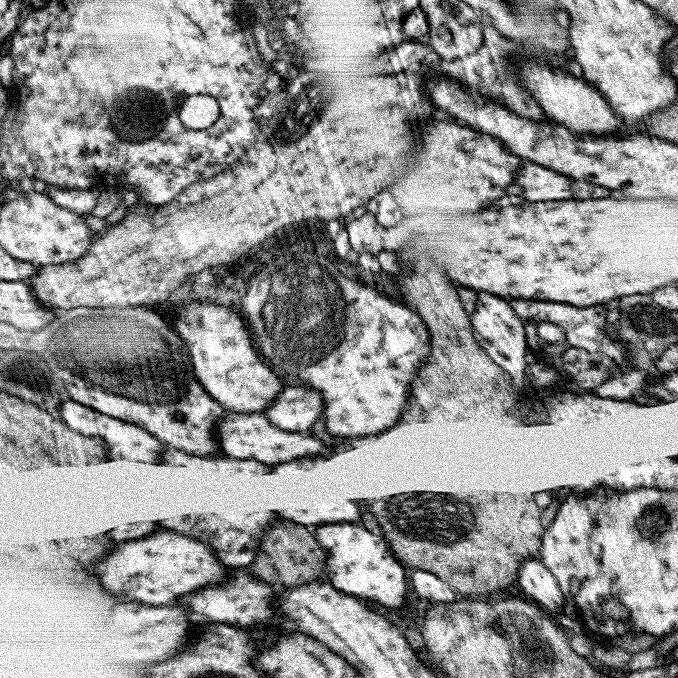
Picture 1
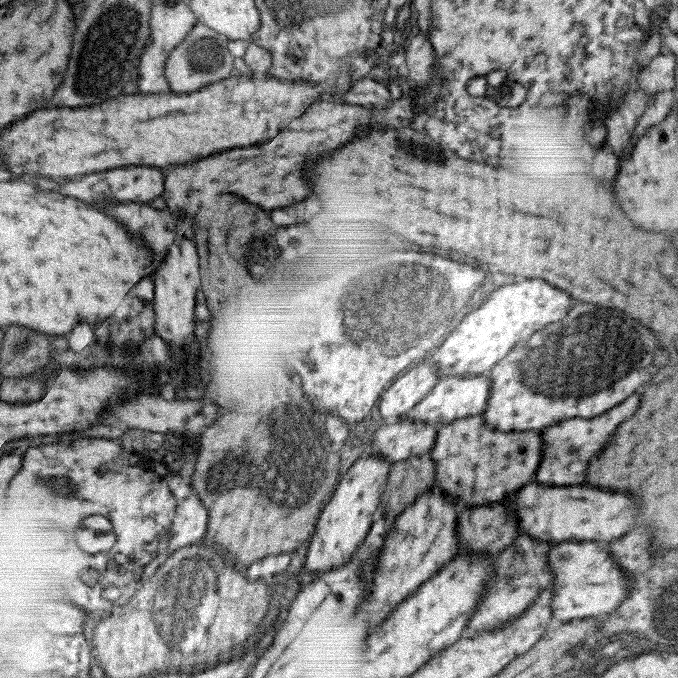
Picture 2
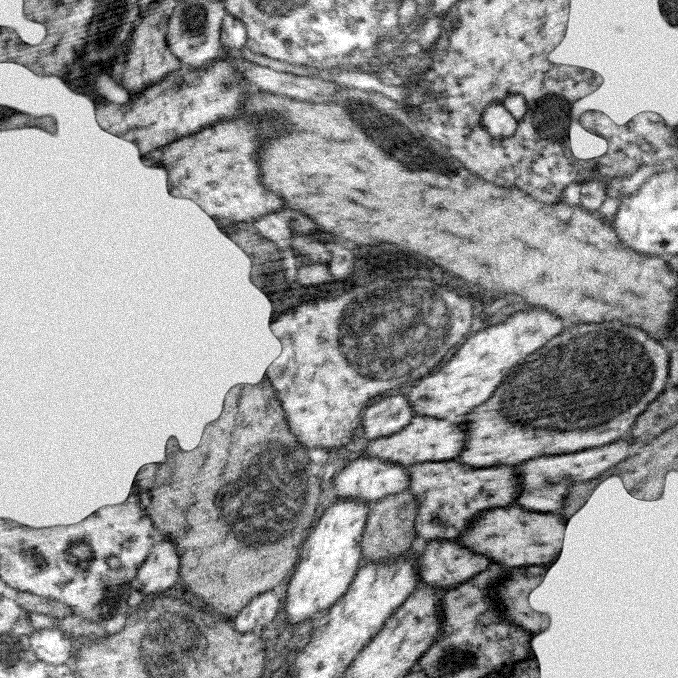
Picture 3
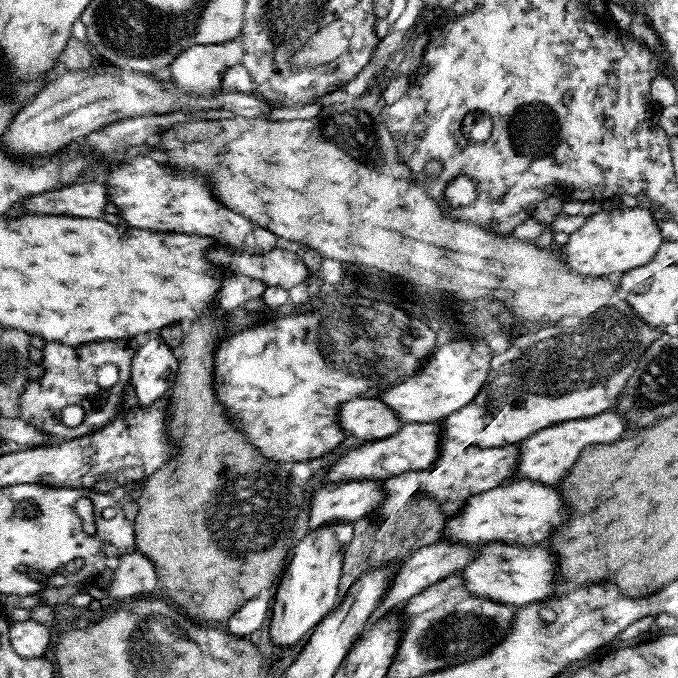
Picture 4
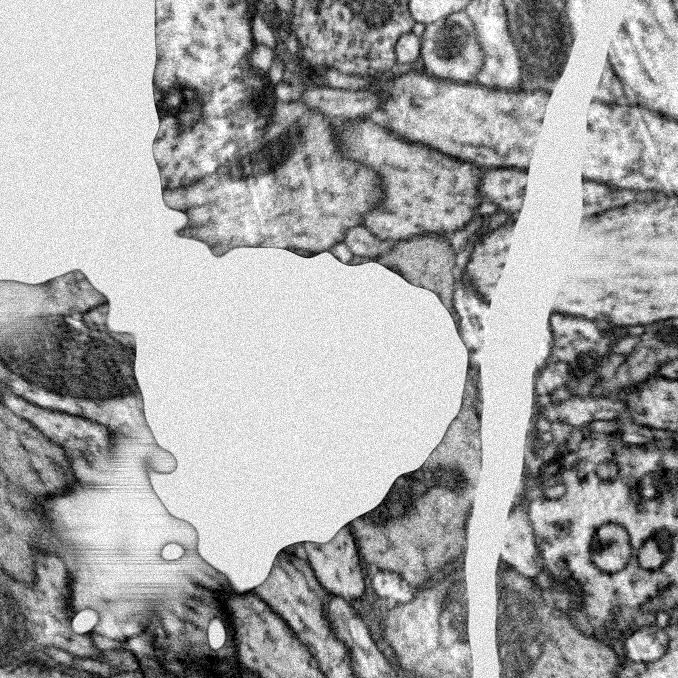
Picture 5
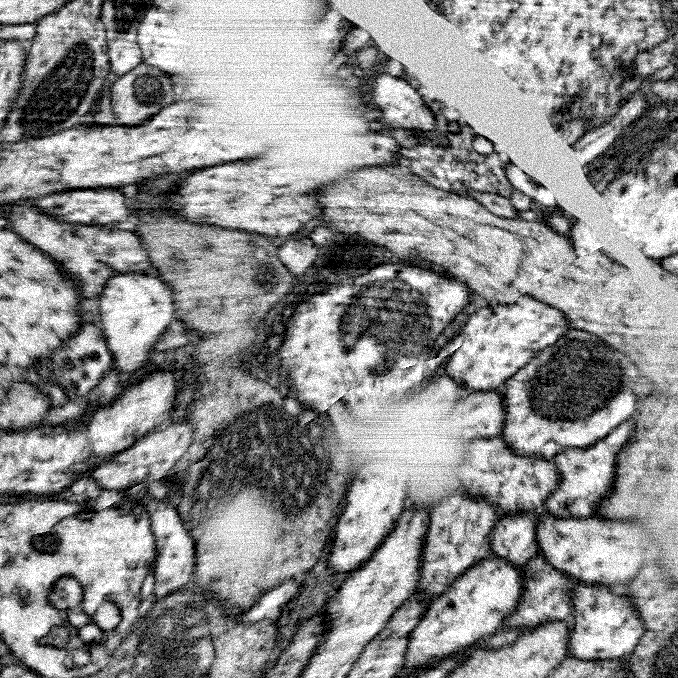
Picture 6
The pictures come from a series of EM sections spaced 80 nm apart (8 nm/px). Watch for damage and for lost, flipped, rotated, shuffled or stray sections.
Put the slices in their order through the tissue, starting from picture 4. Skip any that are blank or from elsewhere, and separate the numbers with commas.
4, 1, 3, 5, 2, 6

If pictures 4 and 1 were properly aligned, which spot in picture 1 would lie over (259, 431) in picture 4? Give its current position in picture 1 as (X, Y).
(404, 400)

